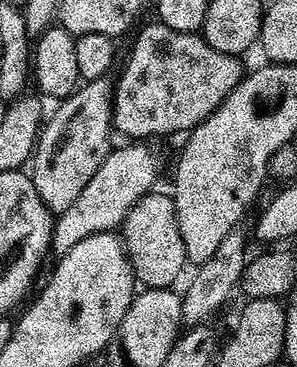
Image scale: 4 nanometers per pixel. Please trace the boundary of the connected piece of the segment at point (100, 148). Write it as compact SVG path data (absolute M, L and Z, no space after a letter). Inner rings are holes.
M109 78L83 82L67 99L61 100L43 122L32 156L32 178L40 201L52 213L68 209L84 185L92 181L92 173L100 169L104 157L112 150L110 135L114 122L114 83Z

